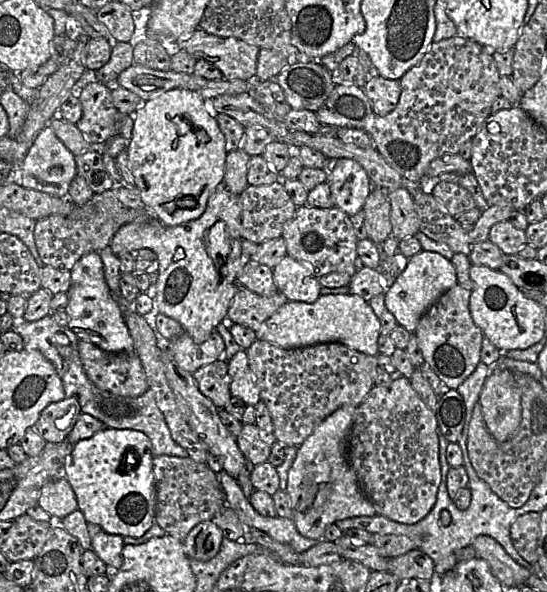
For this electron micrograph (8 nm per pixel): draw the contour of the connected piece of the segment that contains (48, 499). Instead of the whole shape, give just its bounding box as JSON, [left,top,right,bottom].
[37,477,78,521]

